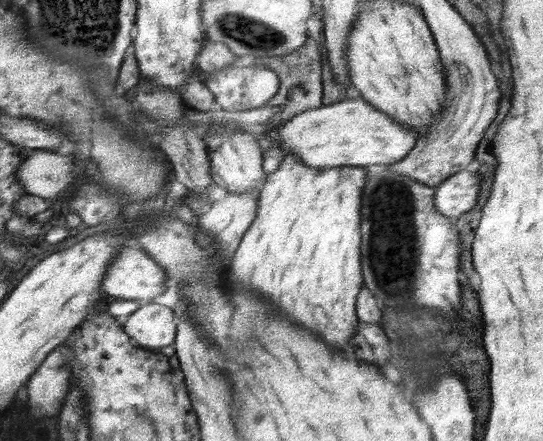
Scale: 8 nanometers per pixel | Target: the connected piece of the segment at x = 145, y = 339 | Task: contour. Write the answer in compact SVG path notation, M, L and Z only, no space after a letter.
M152 303L142 304L130 314L123 329L136 344L151 350L173 345L178 332L173 310Z

